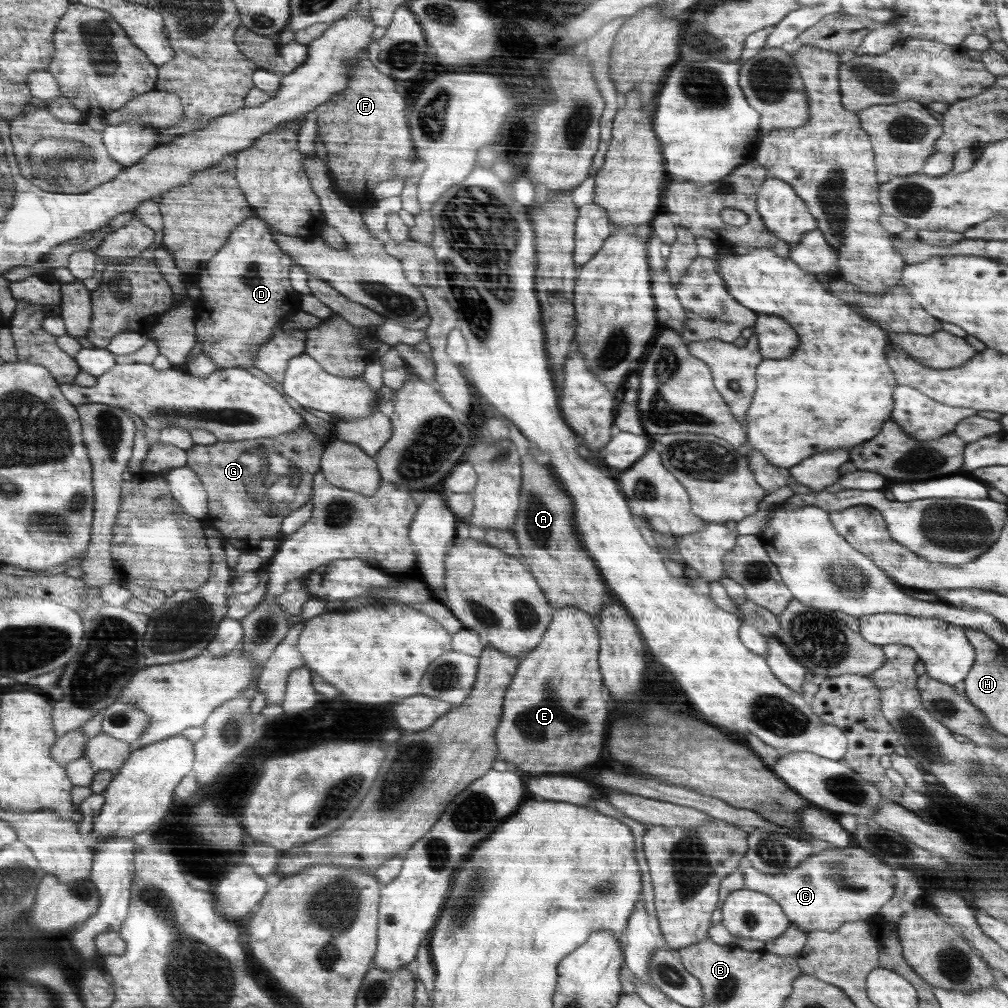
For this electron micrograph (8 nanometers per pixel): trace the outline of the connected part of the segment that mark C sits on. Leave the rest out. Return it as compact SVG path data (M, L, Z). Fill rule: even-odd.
M858 846L837 850L829 847L803 860L786 874L766 874L744 868L744 887L773 898L794 925L805 933L833 931L848 921L866 920L877 914L895 894L897 876L888 863Z

